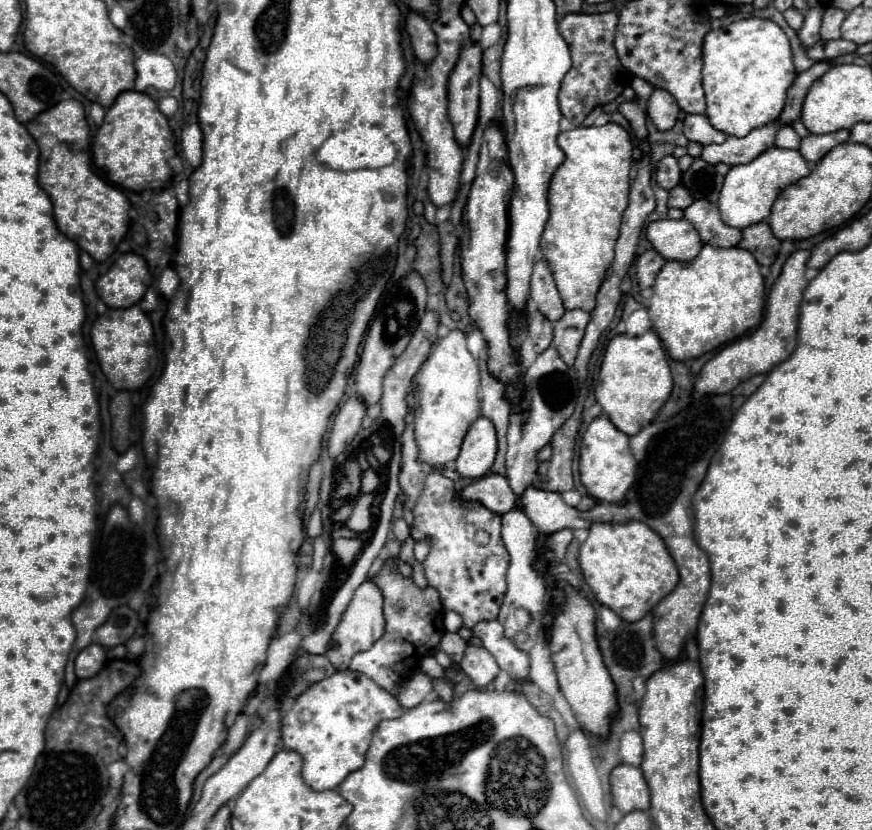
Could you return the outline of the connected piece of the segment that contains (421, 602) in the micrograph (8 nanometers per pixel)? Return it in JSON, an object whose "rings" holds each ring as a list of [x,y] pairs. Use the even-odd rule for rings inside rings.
{"rings":[[[387,561],[383,571],[377,577],[373,577],[373,581],[385,595],[385,619],[387,619],[385,635],[369,651],[357,653],[351,659],[349,669],[365,673],[379,687],[395,695],[399,683],[407,677],[407,673],[411,673],[411,669],[419,663],[419,659],[435,653],[435,647],[445,629],[439,593],[431,587],[419,589],[411,579],[403,579],[393,571],[393,563],[395,561]]]}

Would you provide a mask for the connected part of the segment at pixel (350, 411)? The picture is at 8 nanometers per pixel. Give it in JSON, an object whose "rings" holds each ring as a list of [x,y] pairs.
{"rings":[[[351,395],[341,405],[341,409],[335,415],[333,429],[327,443],[327,451],[331,457],[337,457],[353,441],[353,437],[361,427],[361,419],[365,417],[365,411],[367,411],[367,405],[361,405],[361,397],[357,395]]]}

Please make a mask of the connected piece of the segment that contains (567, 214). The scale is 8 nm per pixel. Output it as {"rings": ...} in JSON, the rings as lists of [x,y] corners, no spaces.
{"rings":[[[607,123],[603,127],[575,127],[571,131],[559,133],[557,143],[563,149],[567,159],[555,171],[549,185],[549,195],[547,195],[549,221],[541,235],[541,251],[553,271],[565,309],[585,309],[587,313],[591,313],[595,305],[597,289],[601,287],[601,281],[613,261],[613,249],[619,237],[621,217],[623,217],[623,211],[627,209],[633,145],[631,145],[629,133],[615,123]]]}

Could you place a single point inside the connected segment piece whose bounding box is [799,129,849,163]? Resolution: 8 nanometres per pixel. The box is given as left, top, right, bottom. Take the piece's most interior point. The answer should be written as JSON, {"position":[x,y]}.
{"position":[813,147]}

